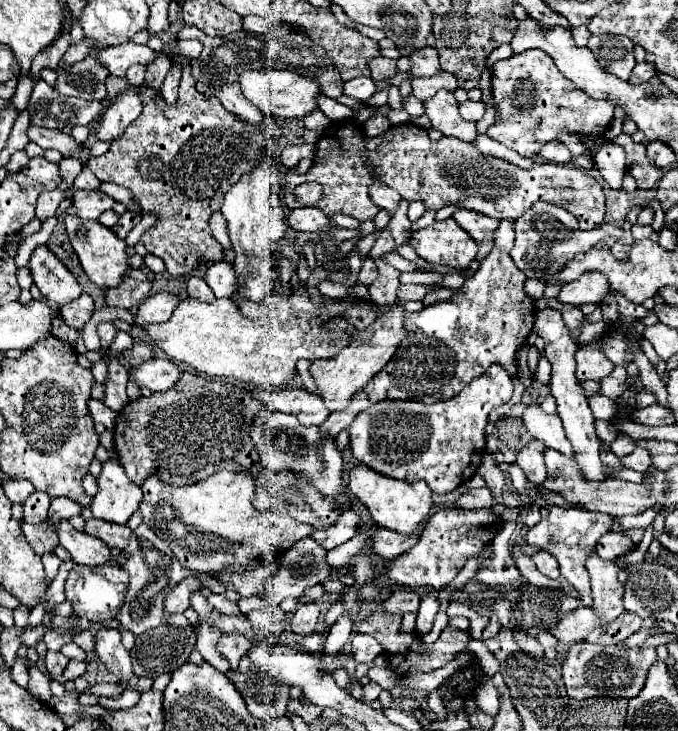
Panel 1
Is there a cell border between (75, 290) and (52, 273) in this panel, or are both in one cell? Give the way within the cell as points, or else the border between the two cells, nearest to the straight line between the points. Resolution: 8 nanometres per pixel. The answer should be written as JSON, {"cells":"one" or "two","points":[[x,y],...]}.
{"cells":"one","points":[[63,290]]}

